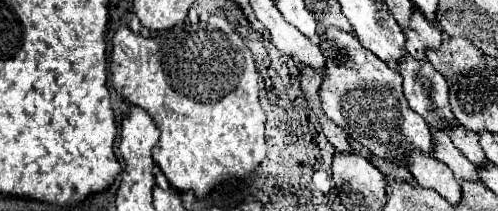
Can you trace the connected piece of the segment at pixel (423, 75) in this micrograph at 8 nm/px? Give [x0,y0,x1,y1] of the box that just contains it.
[398,54,458,134]

